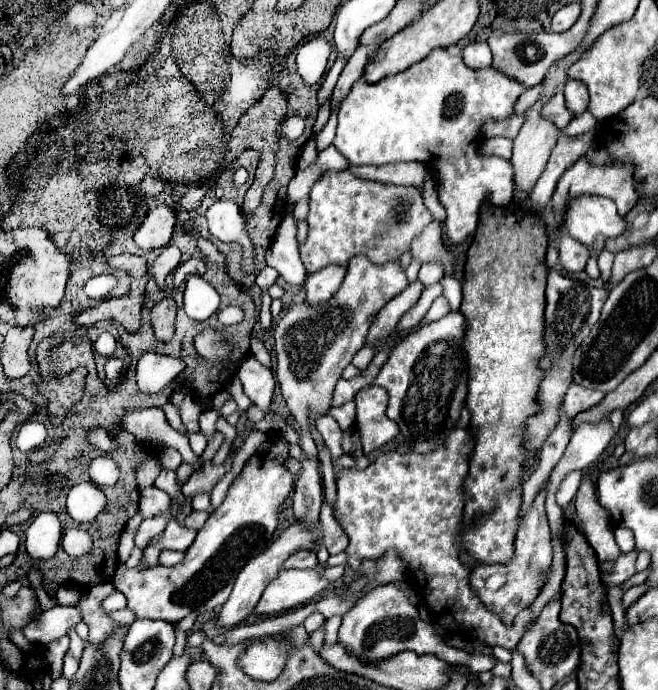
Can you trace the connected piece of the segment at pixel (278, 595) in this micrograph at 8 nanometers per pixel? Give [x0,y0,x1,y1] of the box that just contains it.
[255,566,329,616]

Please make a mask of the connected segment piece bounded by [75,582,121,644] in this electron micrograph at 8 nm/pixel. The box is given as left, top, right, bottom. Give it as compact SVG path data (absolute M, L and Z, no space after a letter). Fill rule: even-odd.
M97 584L97 586L87 590L85 598L81 598L75 608L81 612L83 616L83 622L89 626L89 638L87 642L101 642L105 640L111 632L119 632L121 630L121 624L113 622L105 610L101 608L101 602L105 600L111 592L115 590L113 584Z

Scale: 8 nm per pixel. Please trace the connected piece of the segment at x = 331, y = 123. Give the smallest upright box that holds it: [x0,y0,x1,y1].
[315,111,337,150]

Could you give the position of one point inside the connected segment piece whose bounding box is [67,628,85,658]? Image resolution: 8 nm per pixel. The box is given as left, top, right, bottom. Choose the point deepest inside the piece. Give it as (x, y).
(76, 647)

